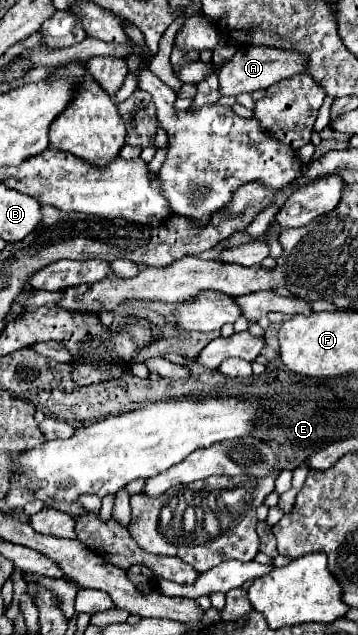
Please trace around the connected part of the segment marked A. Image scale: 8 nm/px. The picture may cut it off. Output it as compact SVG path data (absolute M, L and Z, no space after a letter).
M245 46L239 48L237 54L221 66L221 94L223 96L237 96L241 92L253 92L253 90L267 90L269 86L291 78L295 74L301 74L307 66L307 58L303 58L301 52L271 48L271 46Z

